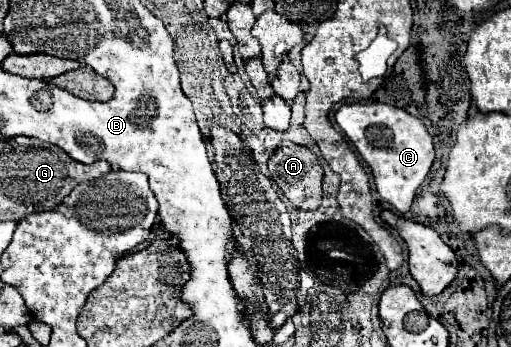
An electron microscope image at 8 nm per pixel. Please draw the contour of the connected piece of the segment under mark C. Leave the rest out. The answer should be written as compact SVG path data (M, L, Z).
M383 102L343 104L335 112L335 120L369 164L379 196L393 204L399 212L407 212L413 204L417 188L427 178L435 160L433 138L429 136L425 124L409 112Z

